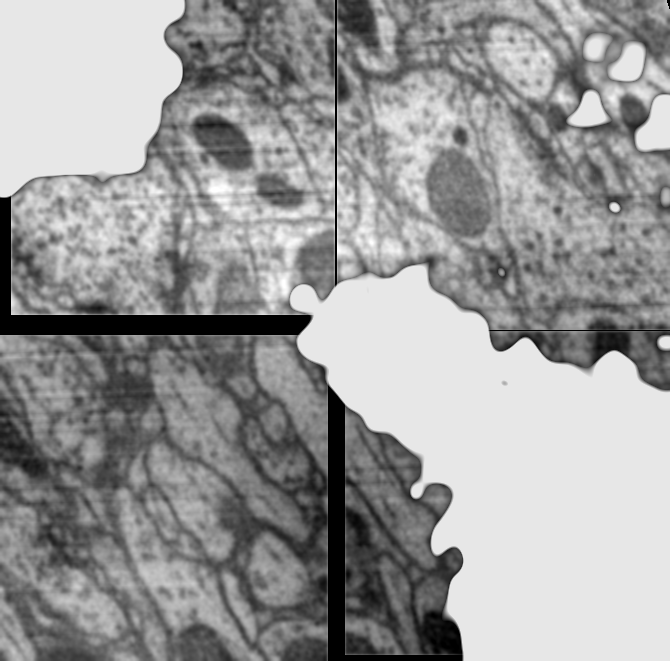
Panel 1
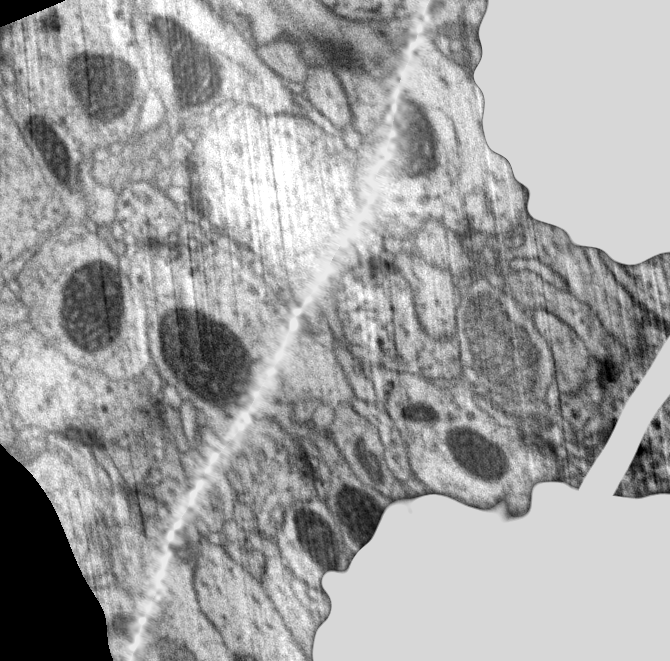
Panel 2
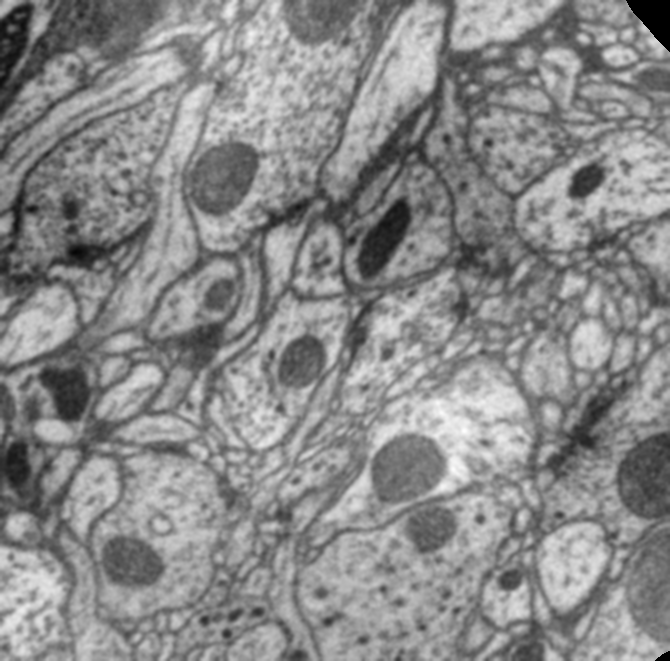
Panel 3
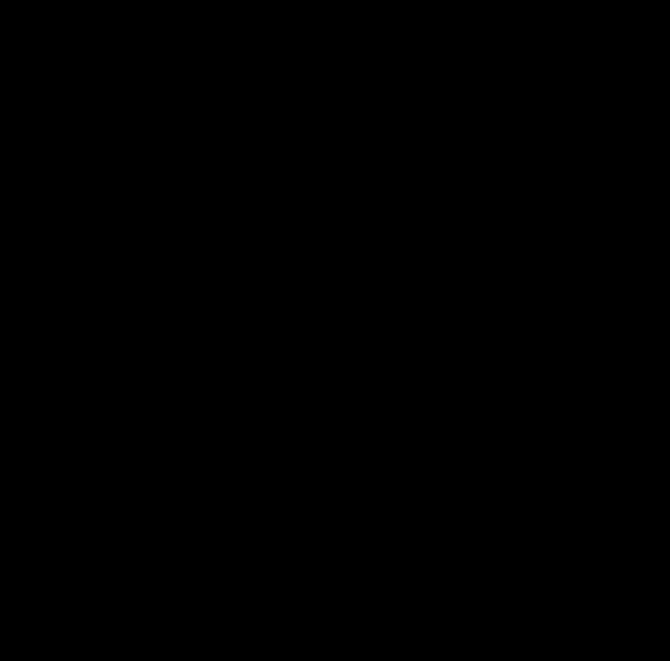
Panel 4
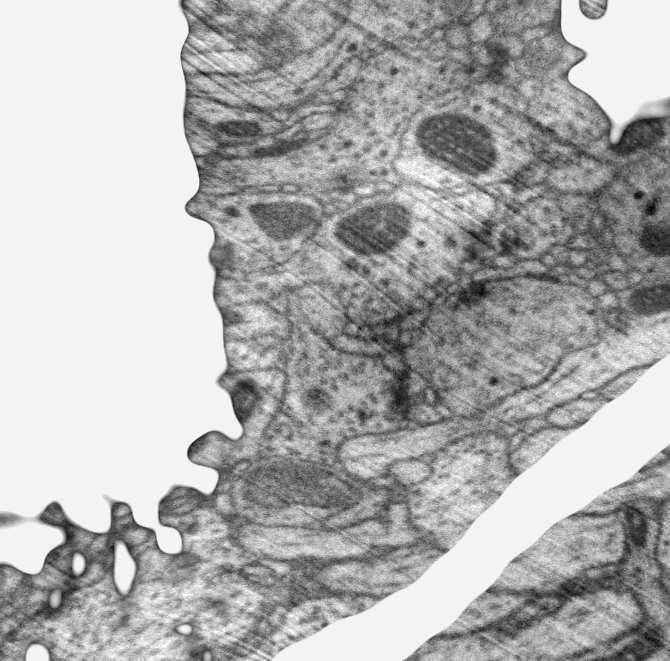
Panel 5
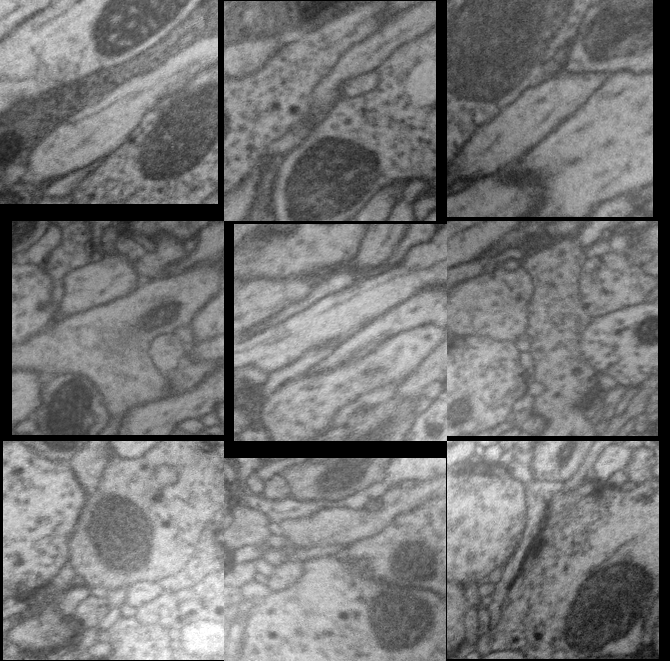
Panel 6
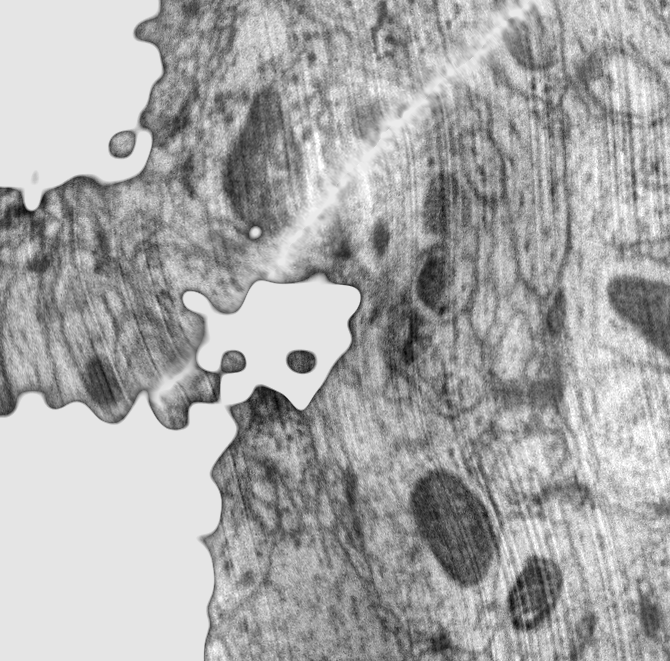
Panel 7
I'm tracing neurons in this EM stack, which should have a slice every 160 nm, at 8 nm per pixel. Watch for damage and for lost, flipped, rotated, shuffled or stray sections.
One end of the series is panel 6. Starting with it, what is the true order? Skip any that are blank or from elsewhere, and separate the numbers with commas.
6, 3, 1, 5, 2, 7

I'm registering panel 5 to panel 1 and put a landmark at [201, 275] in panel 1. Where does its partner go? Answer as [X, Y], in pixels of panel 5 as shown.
[286, 504]

